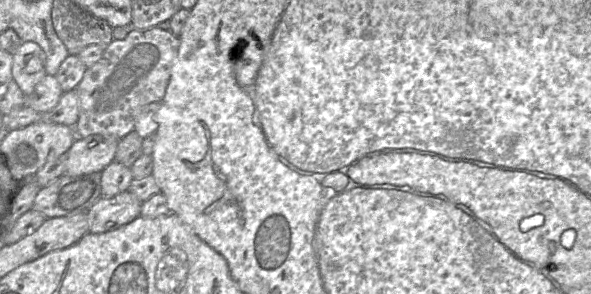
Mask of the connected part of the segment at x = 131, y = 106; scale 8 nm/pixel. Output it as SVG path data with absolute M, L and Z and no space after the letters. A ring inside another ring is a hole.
M157 26L145 30L132 28L124 39L113 39L105 47L102 57L86 68L76 88L79 118L74 128L77 137L99 134L120 140L135 130L141 109L162 101L178 46L177 36Z

